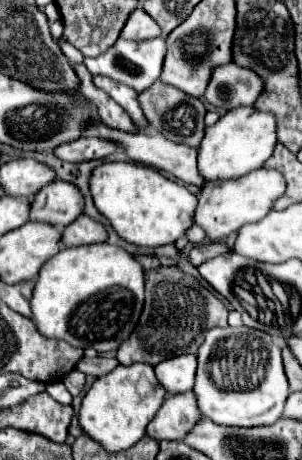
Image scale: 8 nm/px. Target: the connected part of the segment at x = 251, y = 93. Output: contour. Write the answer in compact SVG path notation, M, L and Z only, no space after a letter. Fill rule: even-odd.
M222 64L212 70L204 98L218 108L230 110L236 106L252 106L262 92L262 80L236 64Z

